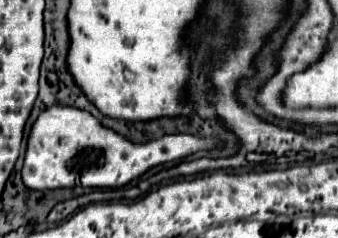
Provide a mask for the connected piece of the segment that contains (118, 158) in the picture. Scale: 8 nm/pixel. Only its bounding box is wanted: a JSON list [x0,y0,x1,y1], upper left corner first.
[22,104,214,190]

